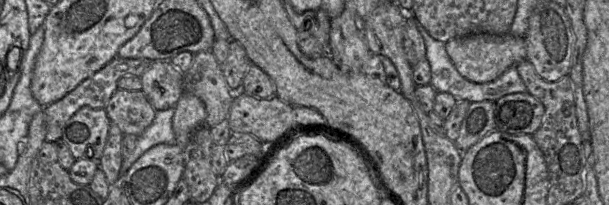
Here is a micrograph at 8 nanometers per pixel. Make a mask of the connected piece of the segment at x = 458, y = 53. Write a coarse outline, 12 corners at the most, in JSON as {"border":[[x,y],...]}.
{"border":[[474,34],[445,49],[474,83],[527,59],[523,37]]}

